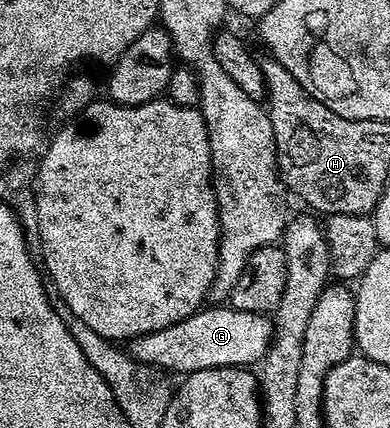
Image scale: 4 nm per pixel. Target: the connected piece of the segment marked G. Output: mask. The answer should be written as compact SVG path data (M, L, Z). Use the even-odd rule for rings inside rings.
M205 306L163 330L128 341L127 351L141 364L164 368L169 374L188 374L212 368L256 365L264 358L272 340L273 322L268 315L235 310L231 306Z

